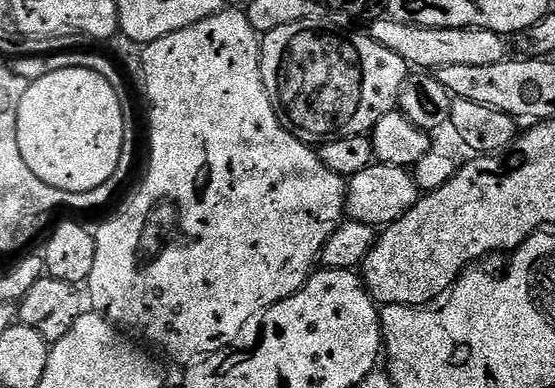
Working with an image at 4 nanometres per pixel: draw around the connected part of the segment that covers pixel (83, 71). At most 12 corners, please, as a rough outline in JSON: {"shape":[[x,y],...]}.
{"shape":[[99,72],[31,82],[19,152],[43,184],[91,192],[126,157]]}

